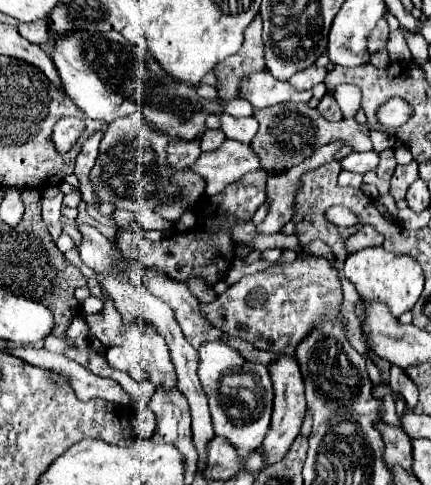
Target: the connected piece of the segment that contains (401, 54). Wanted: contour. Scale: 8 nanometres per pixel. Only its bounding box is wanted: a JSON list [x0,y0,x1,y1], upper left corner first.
[386,30,410,60]

